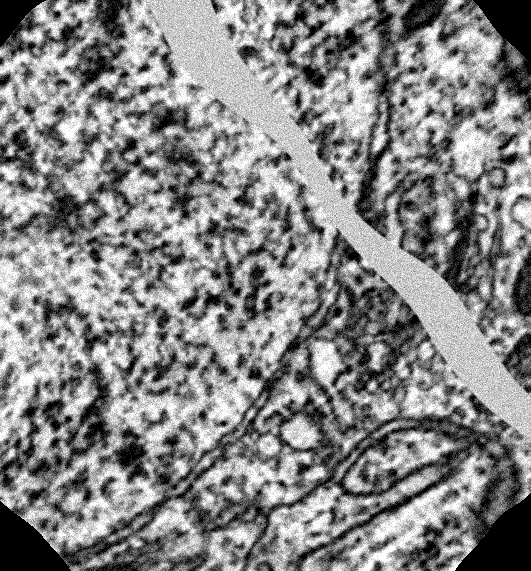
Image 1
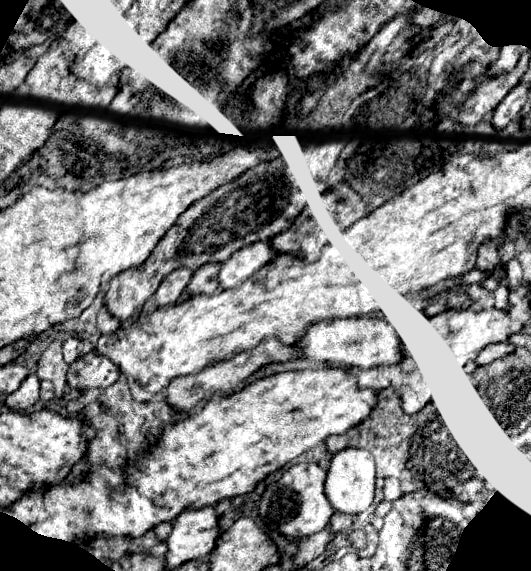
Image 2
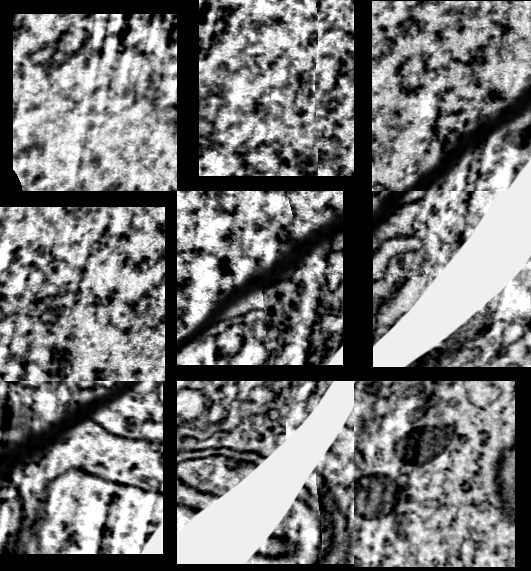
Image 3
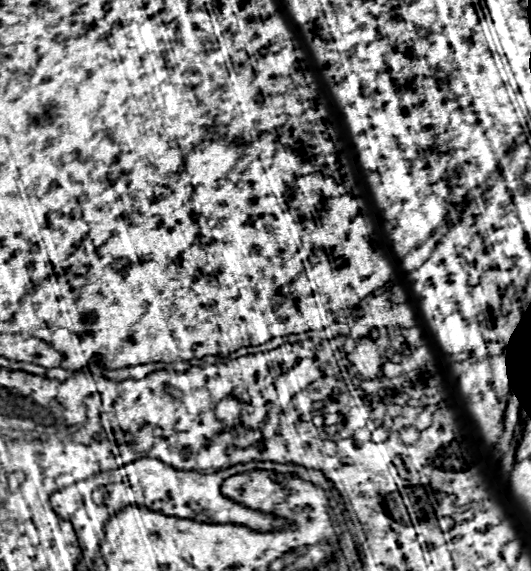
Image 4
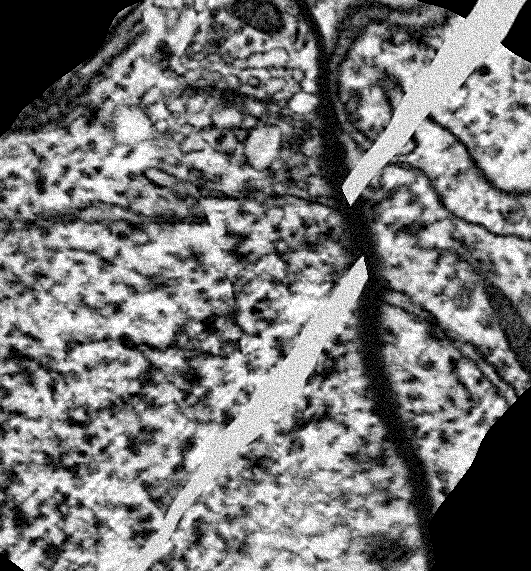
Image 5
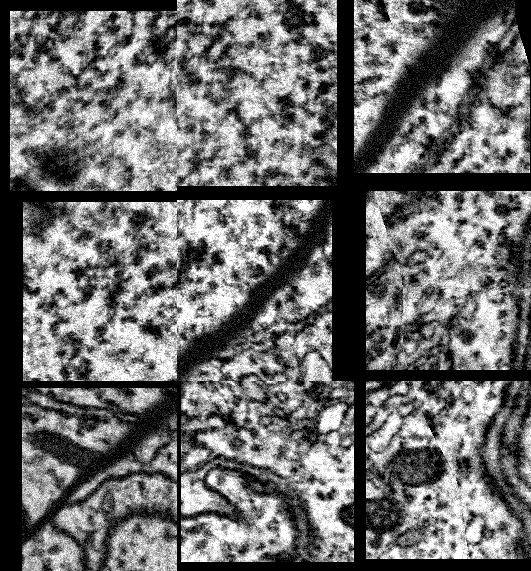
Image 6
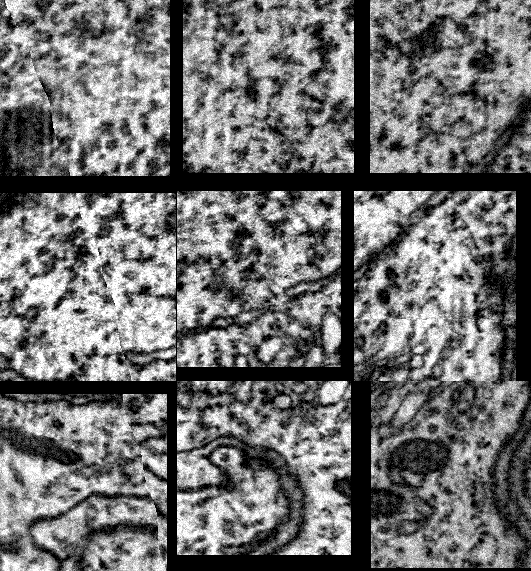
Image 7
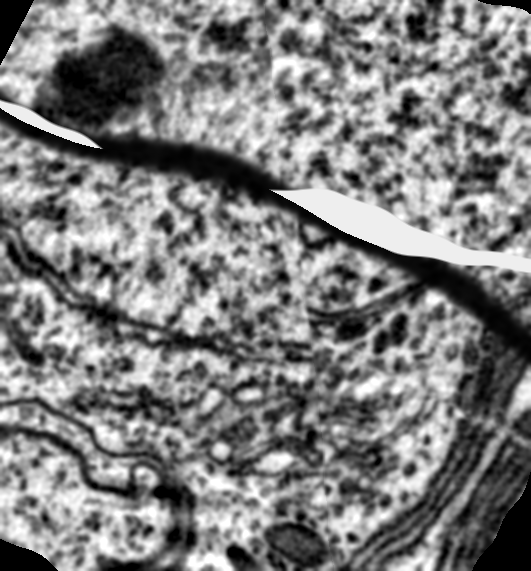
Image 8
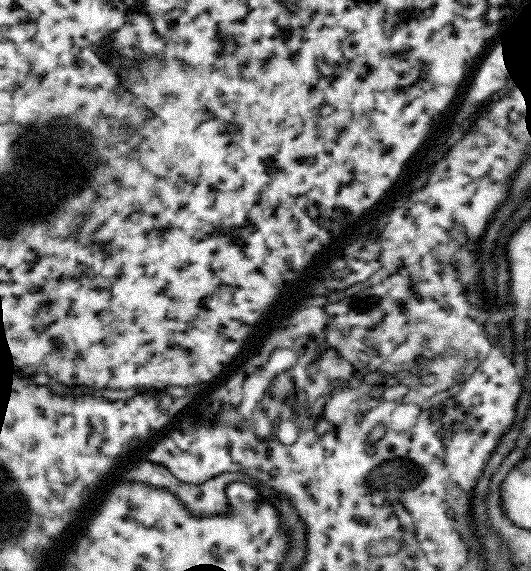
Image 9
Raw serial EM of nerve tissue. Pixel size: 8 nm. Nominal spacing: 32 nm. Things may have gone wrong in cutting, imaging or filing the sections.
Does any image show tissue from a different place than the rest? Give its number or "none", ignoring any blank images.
2

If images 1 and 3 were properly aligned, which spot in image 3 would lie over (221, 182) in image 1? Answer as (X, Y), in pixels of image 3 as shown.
(341, 157)

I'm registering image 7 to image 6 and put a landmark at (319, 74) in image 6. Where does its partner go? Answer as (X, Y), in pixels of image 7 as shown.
(317, 12)

